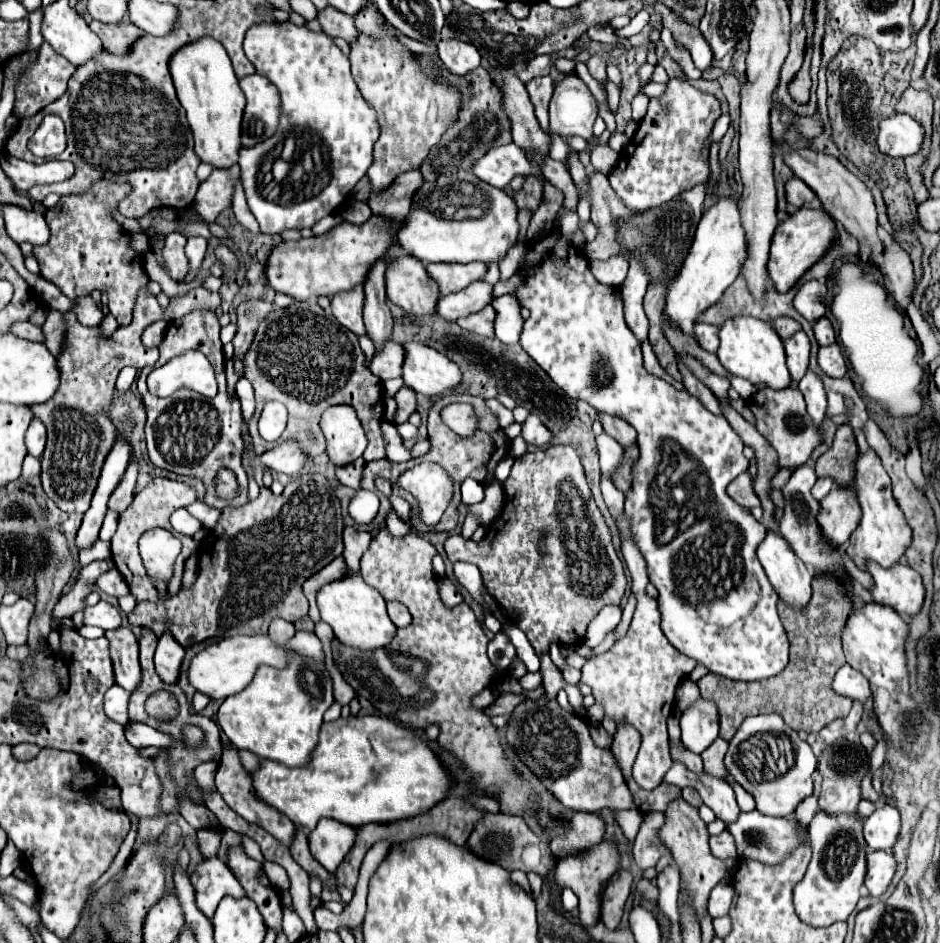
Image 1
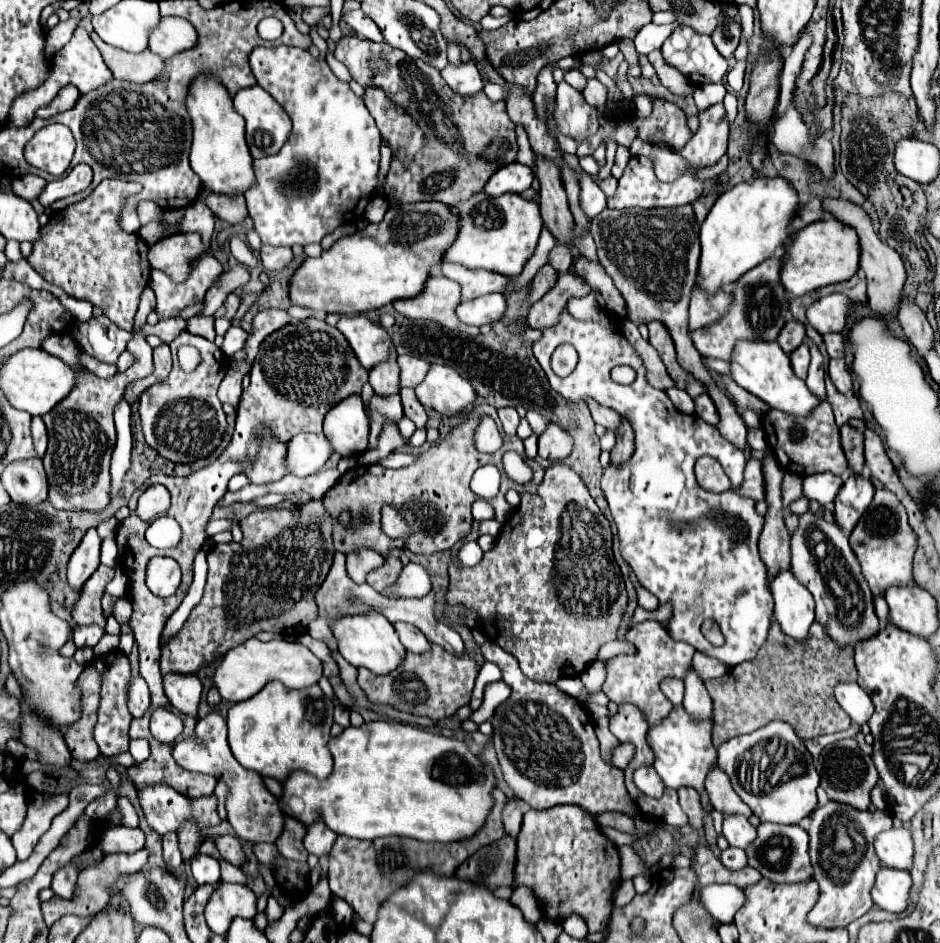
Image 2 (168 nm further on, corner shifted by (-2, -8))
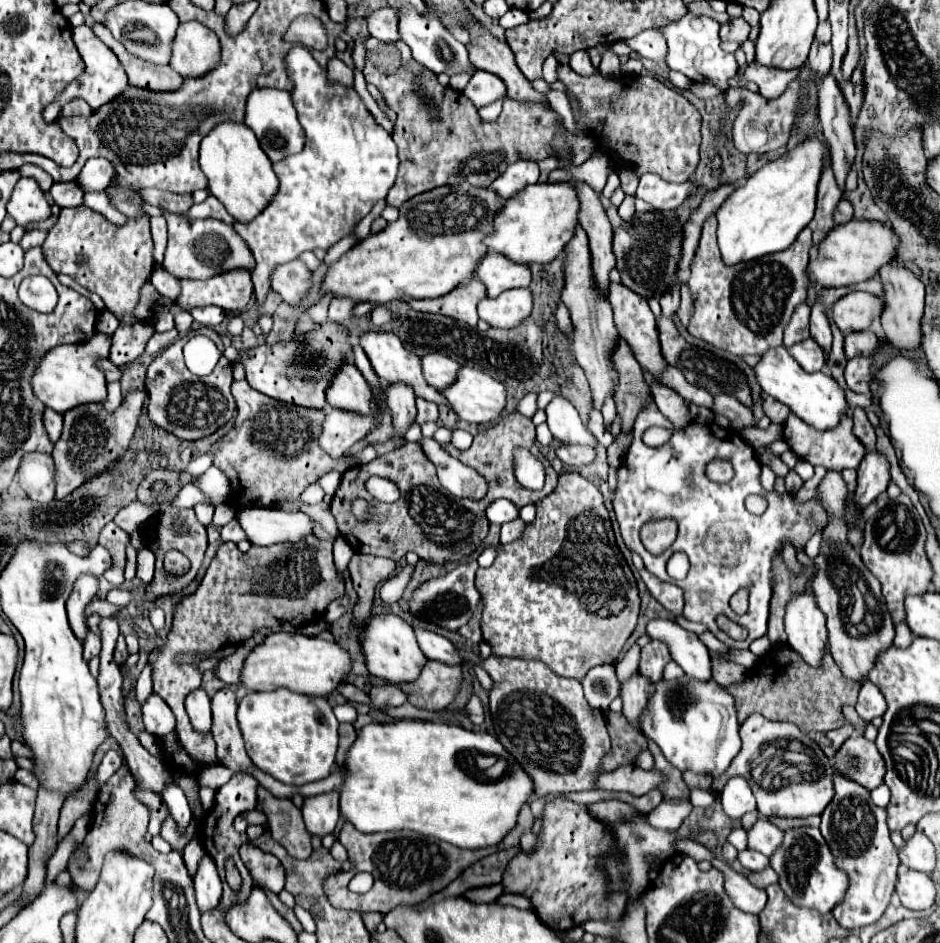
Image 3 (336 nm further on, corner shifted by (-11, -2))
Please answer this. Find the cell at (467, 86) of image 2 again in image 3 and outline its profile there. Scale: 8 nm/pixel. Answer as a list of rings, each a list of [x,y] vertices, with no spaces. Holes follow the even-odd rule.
[[[477,69],[471,77],[471,81],[467,83],[467,87],[463,89],[463,95],[467,95],[477,109],[481,109],[483,105],[489,105],[489,103],[501,99],[505,95],[505,91],[507,91],[505,83],[497,75]]]

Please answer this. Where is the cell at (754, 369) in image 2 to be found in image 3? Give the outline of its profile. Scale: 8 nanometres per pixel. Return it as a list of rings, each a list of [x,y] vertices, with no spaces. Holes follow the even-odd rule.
[[[775,347],[771,351],[767,351],[765,355],[761,355],[761,361],[753,367],[757,383],[761,385],[763,393],[771,395],[773,399],[785,403],[795,415],[799,415],[805,423],[813,425],[815,429],[831,429],[839,423],[841,415],[847,409],[845,403],[845,393],[843,389],[835,383],[833,377],[825,375],[825,373],[807,373],[801,369],[801,365],[789,355],[787,347]]]

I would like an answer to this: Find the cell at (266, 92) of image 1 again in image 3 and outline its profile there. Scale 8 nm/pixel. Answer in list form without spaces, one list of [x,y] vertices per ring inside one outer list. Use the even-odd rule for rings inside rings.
[[[261,87],[261,89],[251,91],[251,95],[247,99],[247,107],[245,107],[245,123],[253,129],[253,133],[257,135],[257,139],[261,143],[261,149],[267,153],[267,157],[273,163],[281,161],[283,157],[287,157],[291,153],[301,151],[303,145],[305,145],[305,131],[303,131],[301,123],[297,121],[297,111],[295,111],[295,107],[291,103],[289,91],[271,89],[271,87]],[[269,133],[273,133],[275,137],[283,139],[283,147],[281,149],[273,147],[273,143],[269,139]]]

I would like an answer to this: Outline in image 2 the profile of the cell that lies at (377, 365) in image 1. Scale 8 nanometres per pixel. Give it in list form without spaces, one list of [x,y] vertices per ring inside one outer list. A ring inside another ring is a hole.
[[[400,355],[398,365],[400,365],[400,385],[402,387],[418,387],[430,369],[428,361],[412,357],[412,355]]]

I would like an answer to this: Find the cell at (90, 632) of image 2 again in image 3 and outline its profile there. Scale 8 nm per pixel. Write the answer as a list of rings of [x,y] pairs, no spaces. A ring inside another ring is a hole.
[[[87,633],[87,637],[85,637],[85,641],[83,641],[83,657],[89,661],[91,657],[95,657],[95,655],[99,655],[99,651],[101,651],[101,639],[99,639],[99,635],[95,635],[95,633]]]

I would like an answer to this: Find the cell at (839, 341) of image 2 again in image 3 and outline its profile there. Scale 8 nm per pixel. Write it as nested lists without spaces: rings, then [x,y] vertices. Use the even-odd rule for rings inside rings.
[[[853,331],[853,333],[845,333],[845,355],[857,357],[857,355],[865,355],[869,357],[875,347],[877,347],[877,335],[873,331]]]

